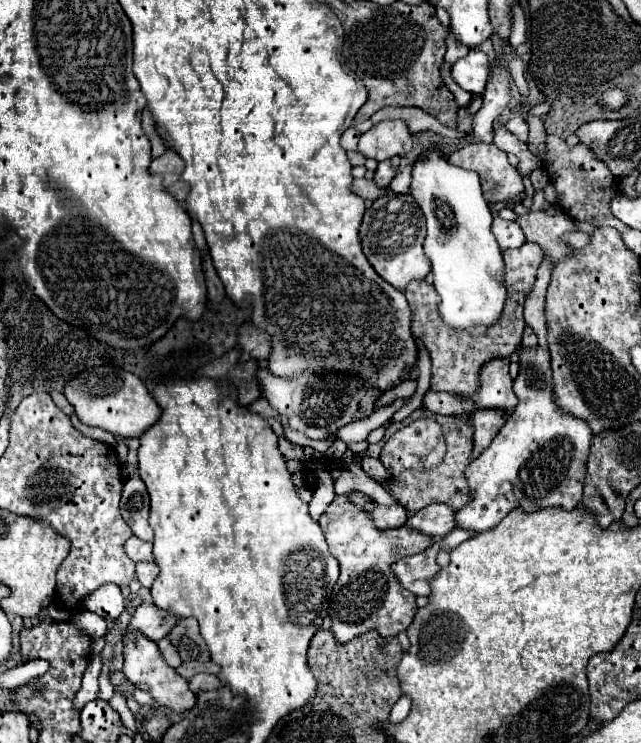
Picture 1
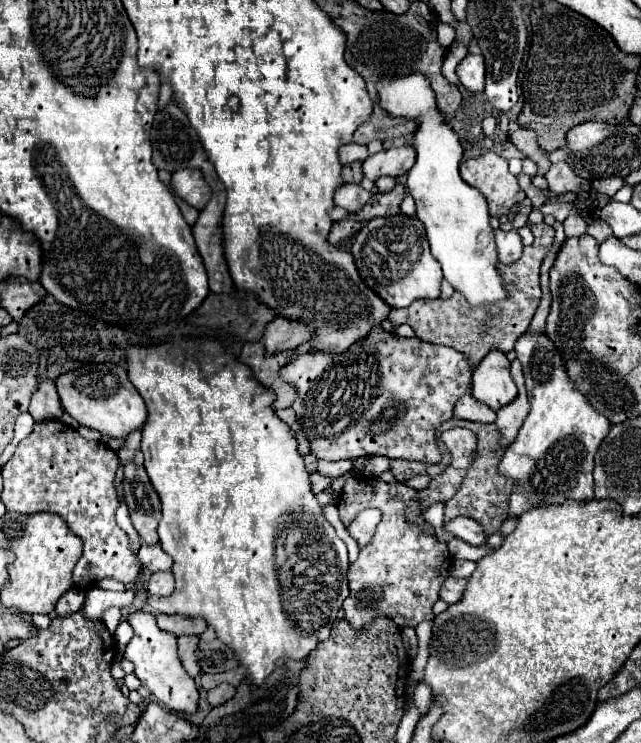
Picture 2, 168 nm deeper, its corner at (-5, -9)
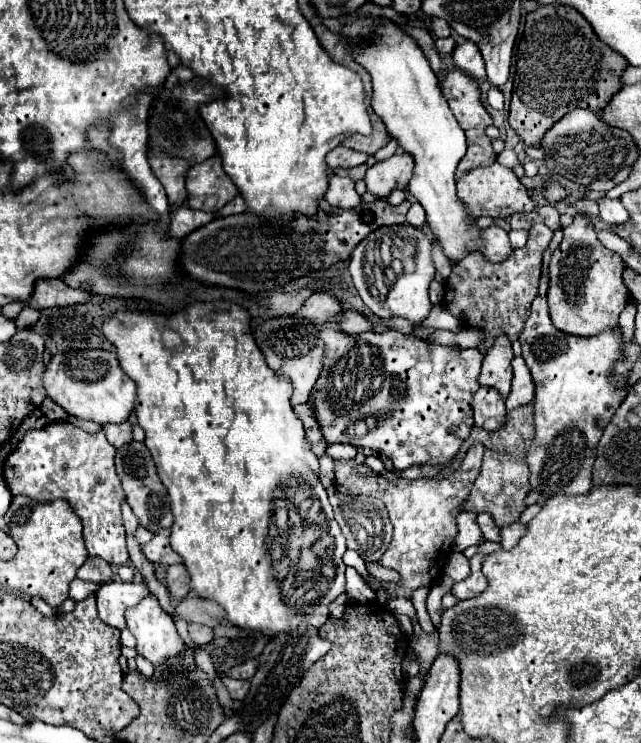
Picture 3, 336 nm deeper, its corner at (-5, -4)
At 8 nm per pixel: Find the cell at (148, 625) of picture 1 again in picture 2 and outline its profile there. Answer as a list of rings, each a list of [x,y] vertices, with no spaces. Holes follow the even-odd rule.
[[[157,614],[155,620],[159,622],[159,628],[163,632],[171,632],[175,636],[191,636],[201,634],[207,624],[201,618],[183,618],[183,616],[169,616],[169,614]]]

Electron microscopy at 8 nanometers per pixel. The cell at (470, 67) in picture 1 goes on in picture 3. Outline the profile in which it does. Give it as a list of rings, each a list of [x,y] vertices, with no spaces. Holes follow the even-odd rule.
[[[465,41],[463,45],[457,45],[453,51],[453,59],[455,59],[455,65],[459,69],[471,73],[471,77],[475,77],[475,79],[485,77],[483,57],[479,53],[479,47],[473,41]]]

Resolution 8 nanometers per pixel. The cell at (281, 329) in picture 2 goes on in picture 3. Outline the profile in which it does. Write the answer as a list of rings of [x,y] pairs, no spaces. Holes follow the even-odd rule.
[[[321,291],[321,293],[311,295],[297,315],[305,317],[305,319],[317,323],[317,325],[321,325],[321,323],[327,323],[327,321],[335,319],[337,315],[341,315],[343,313],[341,305],[343,303],[341,303],[339,297],[335,297],[333,293]]]

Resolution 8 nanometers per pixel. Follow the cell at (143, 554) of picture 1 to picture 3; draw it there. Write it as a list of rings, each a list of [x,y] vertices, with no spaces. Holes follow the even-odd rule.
[[[159,529],[155,537],[147,545],[143,545],[143,553],[151,563],[157,563],[157,565],[169,567],[183,561],[169,545],[169,529]]]

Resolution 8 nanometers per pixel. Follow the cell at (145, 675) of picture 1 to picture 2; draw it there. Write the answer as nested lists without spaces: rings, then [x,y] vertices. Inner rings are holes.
[[[135,612],[135,614],[129,614],[127,620],[133,626],[135,634],[127,644],[123,658],[135,664],[135,676],[155,696],[155,700],[165,704],[169,710],[175,710],[179,714],[195,714],[197,702],[199,702],[199,690],[193,678],[189,678],[181,666],[181,660],[177,654],[177,636],[159,630],[153,614]]]

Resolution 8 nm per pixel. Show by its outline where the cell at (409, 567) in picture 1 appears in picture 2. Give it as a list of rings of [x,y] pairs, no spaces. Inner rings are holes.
[[[447,576],[445,582],[443,582],[443,586],[441,586],[441,590],[439,590],[439,594],[441,594],[439,598],[445,600],[447,604],[455,604],[455,602],[461,598],[461,594],[463,594],[465,582],[467,582],[467,580],[459,580],[459,578]]]

